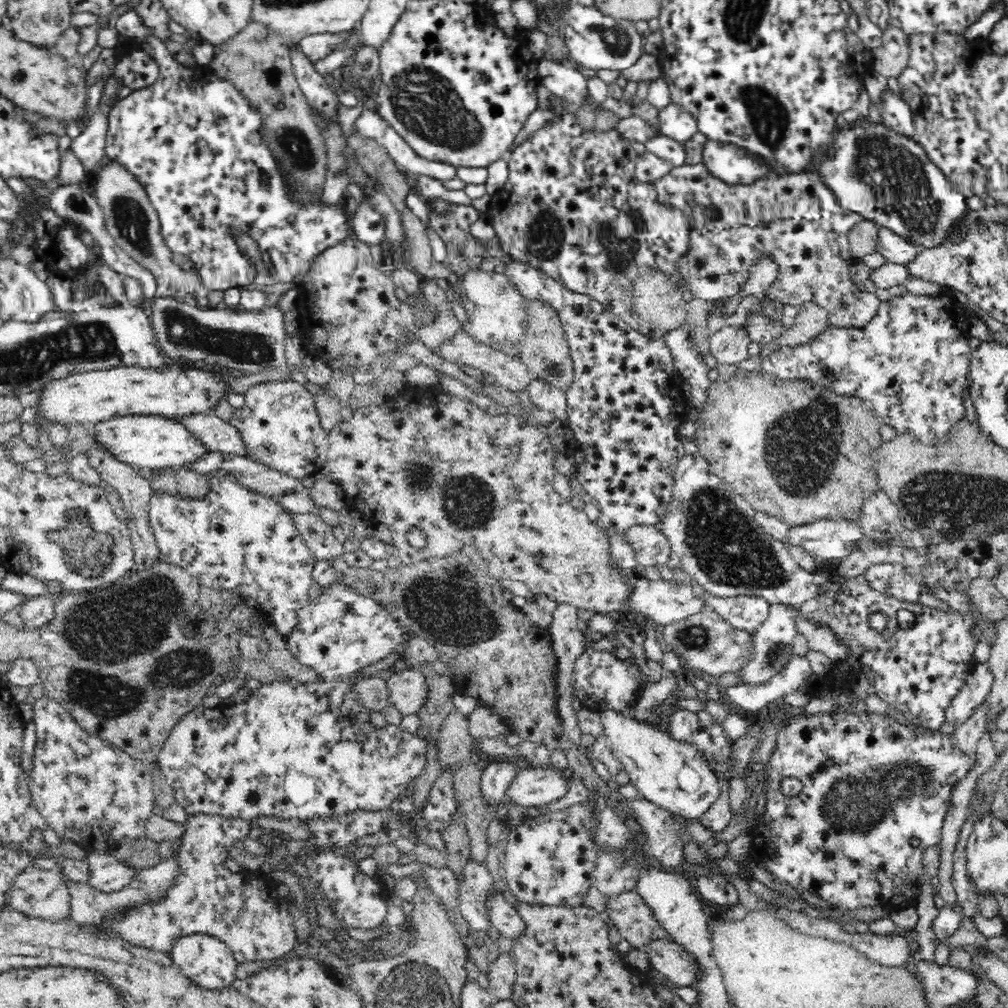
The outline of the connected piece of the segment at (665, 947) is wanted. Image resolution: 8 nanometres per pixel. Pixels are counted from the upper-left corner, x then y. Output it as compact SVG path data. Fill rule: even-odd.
M667 939L650 940L642 949L647 953L650 969L660 972L677 987L692 987L698 967L680 945Z

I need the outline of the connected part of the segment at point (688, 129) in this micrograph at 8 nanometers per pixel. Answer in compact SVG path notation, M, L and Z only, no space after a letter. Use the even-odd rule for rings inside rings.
M673 102L659 110L659 120L659 135L682 144L690 141L692 136L699 132L695 119L690 114L684 113L683 109Z

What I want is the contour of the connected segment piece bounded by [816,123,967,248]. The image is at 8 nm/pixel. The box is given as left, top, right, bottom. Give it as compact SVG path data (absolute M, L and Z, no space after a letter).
M841 123L841 132L842 136L838 136L837 159L816 173L828 174L824 176L826 184L837 193L842 208L861 213L878 225L889 226L918 247L922 245L933 248L941 245L950 226L966 210L967 197L960 194L948 178L931 164L927 152L919 142L901 138L887 127L876 126L874 123L850 125Z

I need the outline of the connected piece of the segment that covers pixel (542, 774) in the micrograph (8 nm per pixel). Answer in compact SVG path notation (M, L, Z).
M522 768L514 774L504 792L505 804L522 807L525 811L531 806L550 804L566 794L570 779L567 770Z

